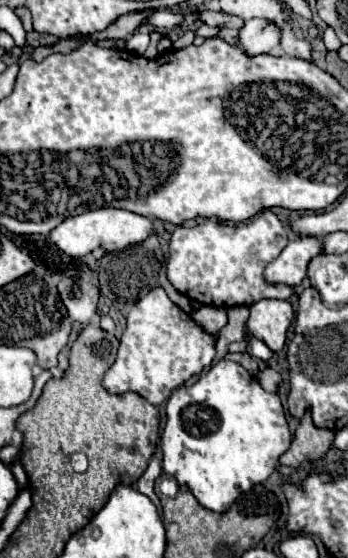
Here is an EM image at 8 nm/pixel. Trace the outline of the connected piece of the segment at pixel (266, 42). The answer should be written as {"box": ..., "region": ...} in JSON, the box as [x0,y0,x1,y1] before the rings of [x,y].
{"box":[238,19,280,57],"region":[[[250,19],[238,33],[238,47],[244,49],[248,57],[268,53],[280,45],[280,29],[262,19]]]}

